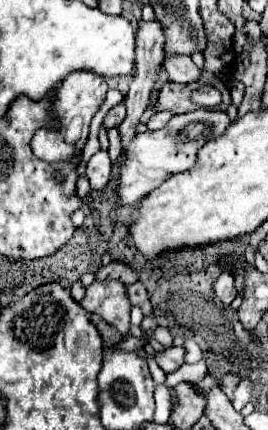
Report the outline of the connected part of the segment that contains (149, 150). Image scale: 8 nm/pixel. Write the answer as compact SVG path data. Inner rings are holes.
M200 108L200 110L194 110L194 112L186 112L186 114L176 114L170 120L170 124L162 130L138 134L138 138L134 138L134 142L130 142L130 150L126 152L124 162L120 164L118 188L114 190L118 194L118 204L134 206L142 198L146 198L146 194L156 190L166 178L170 178L170 176L174 176L182 170L190 170L196 164L198 148L202 148L208 140L226 134L230 124L232 124L232 120L228 118L226 112ZM190 124L200 124L200 128L202 128L200 136L190 138L190 136L184 134L184 130L190 128Z

